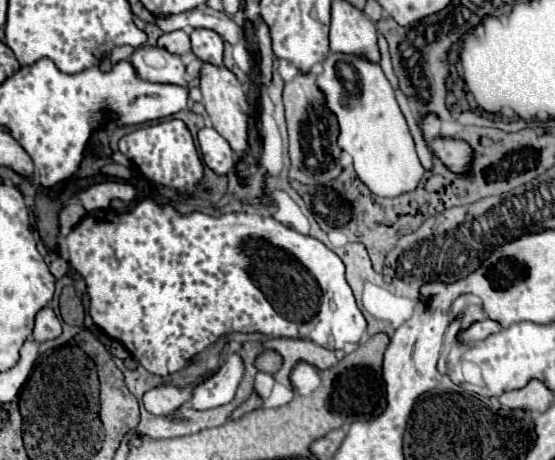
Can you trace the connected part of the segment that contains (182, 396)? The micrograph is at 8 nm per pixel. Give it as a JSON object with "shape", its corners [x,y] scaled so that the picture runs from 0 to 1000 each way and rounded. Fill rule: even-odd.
{"shape":[[[285,837],[259,859],[259,885],[274,902],[306,902],[332,872],[342,867],[346,841],[314,841],[314,837]]]}

